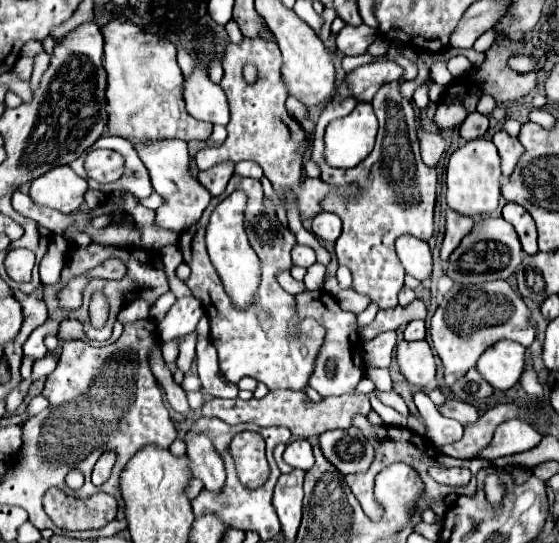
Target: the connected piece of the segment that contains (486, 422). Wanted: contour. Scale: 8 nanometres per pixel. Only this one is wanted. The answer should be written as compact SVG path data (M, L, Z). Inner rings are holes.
M512 403L496 405L490 411L486 411L484 415L480 415L480 419L476 423L466 425L464 427L464 437L460 441L444 445L444 447L438 447L438 449L442 453L446 453L448 457L472 459L472 457L478 455L480 449L484 449L490 443L496 425L500 425L502 421L514 419L514 417L524 417L524 413L516 405L512 405Z

